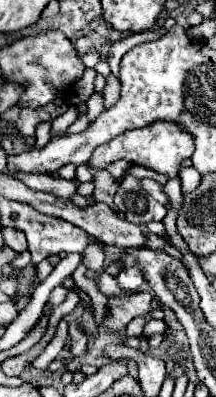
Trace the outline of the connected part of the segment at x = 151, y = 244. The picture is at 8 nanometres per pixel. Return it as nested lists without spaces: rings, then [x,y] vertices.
[[[142,224],[141,229],[148,237],[145,243],[146,248],[158,251],[165,251],[170,256],[180,260],[183,264],[185,264],[183,255],[174,246],[166,243],[166,240],[164,238],[149,232],[144,224]]]

